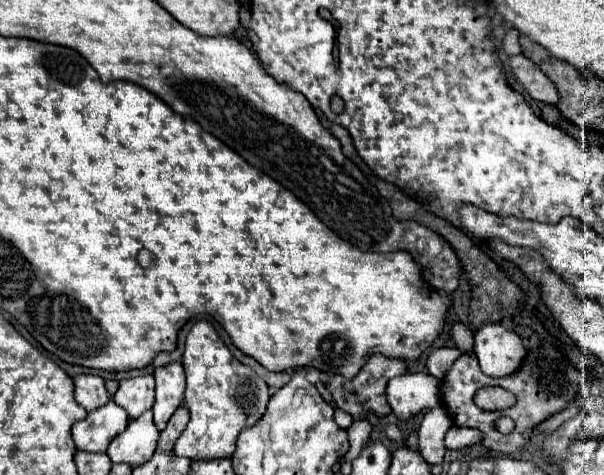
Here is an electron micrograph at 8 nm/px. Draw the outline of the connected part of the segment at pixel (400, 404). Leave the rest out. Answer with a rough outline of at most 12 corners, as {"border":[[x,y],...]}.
{"border":[[429,373],[389,379],[393,413],[409,419],[437,407],[439,379]]}

